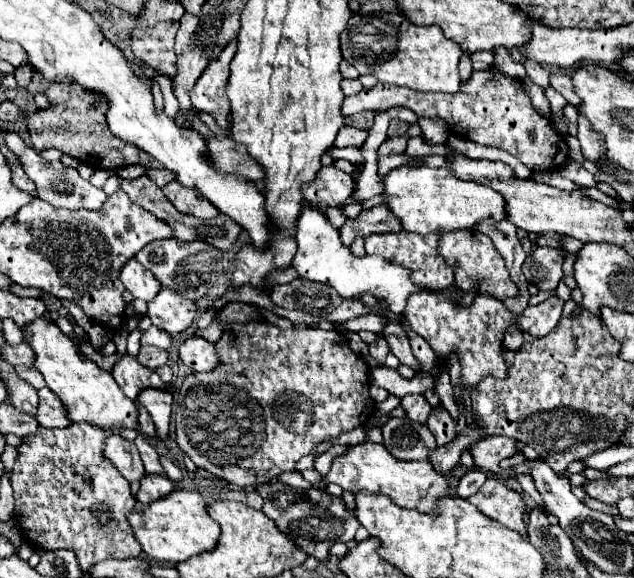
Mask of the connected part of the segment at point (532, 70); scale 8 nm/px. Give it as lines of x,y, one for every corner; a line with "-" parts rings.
525,59
523,65
525,65
525,71
527,71
527,77
529,77
535,85
539,85
539,87
549,87
549,71
547,71
543,65
539,65
539,63
535,63
535,61
529,61
529,59

